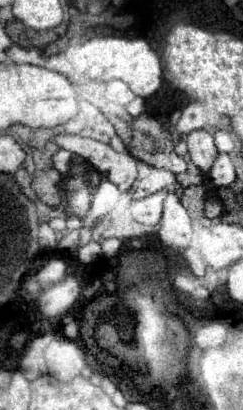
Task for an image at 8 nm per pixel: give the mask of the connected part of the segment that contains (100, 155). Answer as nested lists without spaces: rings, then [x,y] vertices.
[[[57,135],[55,143],[95,167],[113,185],[117,185],[119,191],[129,191],[137,179],[137,161],[129,153],[119,153],[107,143],[79,135]]]

